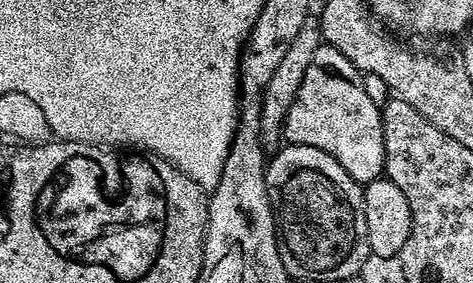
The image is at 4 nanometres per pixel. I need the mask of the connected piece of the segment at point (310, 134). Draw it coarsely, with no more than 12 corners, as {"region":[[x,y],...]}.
{"region":[[315,50],[289,107],[288,143],[331,154],[356,184],[382,179],[379,104]]}

